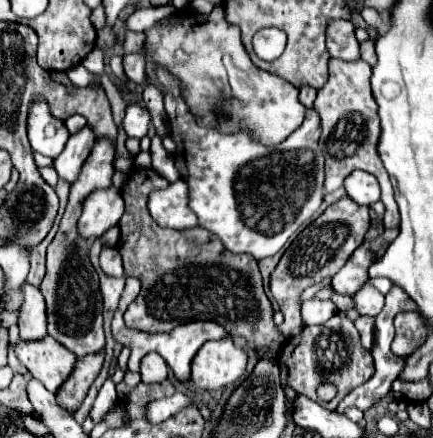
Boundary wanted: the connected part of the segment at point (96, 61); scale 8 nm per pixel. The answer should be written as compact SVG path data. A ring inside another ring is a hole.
M98 49L90 51L90 55L82 61L82 65L90 71L90 73L104 73L104 61L102 61L102 53Z

